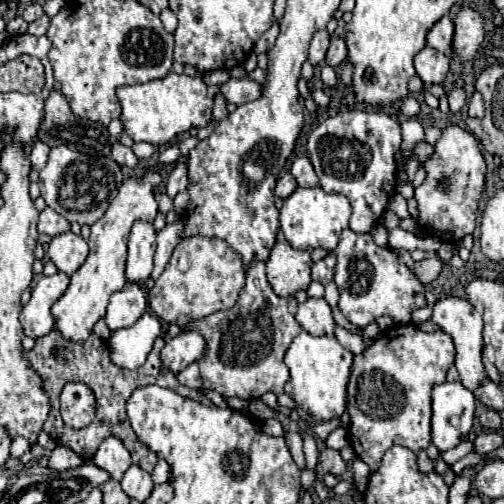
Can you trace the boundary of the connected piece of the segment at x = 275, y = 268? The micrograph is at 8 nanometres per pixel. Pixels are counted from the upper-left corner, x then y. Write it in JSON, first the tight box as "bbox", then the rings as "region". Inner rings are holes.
{"bbox":[267,239,313,295],"region":[[[279,239],[267,259],[267,279],[277,295],[295,295],[309,287],[311,265],[313,259],[309,251],[297,251],[287,241]]]}

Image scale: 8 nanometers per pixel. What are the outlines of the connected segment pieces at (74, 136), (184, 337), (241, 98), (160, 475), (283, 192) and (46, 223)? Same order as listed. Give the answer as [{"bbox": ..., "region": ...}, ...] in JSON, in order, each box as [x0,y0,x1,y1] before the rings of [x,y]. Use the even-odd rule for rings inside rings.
[{"bbox":[37,89,111,157],"region":[[[53,89],[51,95],[47,97],[47,101],[45,101],[45,119],[39,125],[37,139],[47,143],[49,147],[67,145],[67,147],[73,147],[75,151],[81,151],[81,153],[87,153],[87,155],[93,155],[93,157],[111,153],[107,127],[101,125],[101,123],[95,123],[95,121],[89,121],[89,119],[75,117],[69,103],[67,103],[67,99],[65,99],[65,95],[61,91],[57,91],[57,89]]]},{"bbox":[161,329,205,371],"region":[[[183,329],[177,337],[167,339],[163,351],[161,351],[161,361],[173,371],[185,369],[189,363],[199,361],[205,349],[205,339],[197,329]]]},{"bbox":[221,79,261,105],"region":[[[229,79],[227,83],[221,85],[221,93],[229,103],[241,105],[261,97],[261,83],[253,79]]]},{"bbox":[151,459,169,485],"region":[[[161,459],[161,461],[155,465],[151,477],[153,477],[153,483],[155,483],[155,485],[159,485],[159,483],[167,483],[167,481],[169,481],[169,465]]]},{"bbox":[275,173,297,199],"region":[[[285,173],[283,177],[279,177],[277,181],[277,187],[275,187],[275,195],[281,197],[281,199],[287,199],[293,191],[297,189],[297,181],[293,179],[291,173]]]},{"bbox":[37,207,69,237],"region":[[[45,207],[39,213],[39,223],[37,223],[37,231],[39,233],[47,233],[49,237],[55,237],[59,233],[69,231],[69,221],[61,215],[57,215],[51,207]]]}]

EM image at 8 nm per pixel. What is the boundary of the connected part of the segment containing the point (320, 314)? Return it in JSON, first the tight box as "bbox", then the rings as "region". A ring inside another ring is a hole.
{"bbox":[295,297,335,335],"region":[[[309,297],[305,303],[299,305],[295,319],[311,335],[333,335],[335,321],[331,315],[331,307],[325,299]]]}

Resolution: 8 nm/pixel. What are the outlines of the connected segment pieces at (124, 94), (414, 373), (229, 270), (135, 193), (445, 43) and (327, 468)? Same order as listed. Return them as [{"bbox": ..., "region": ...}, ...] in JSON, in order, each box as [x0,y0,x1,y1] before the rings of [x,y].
[{"bbox":[117,73,213,145],"region":[[[167,73],[161,79],[153,79],[143,85],[129,85],[117,89],[119,103],[123,107],[121,121],[125,133],[133,141],[145,141],[151,145],[163,145],[173,141],[179,133],[189,131],[191,127],[205,127],[213,119],[213,99],[207,97],[207,85],[201,75],[177,75]]]},{"bbox":[347,325,455,471],"region":[[[395,325],[389,331],[381,333],[375,343],[365,349],[361,355],[355,355],[353,369],[347,385],[347,413],[351,417],[349,423],[349,441],[359,449],[359,459],[369,465],[371,471],[377,471],[385,451],[391,445],[409,447],[417,459],[421,471],[431,471],[433,461],[427,457],[427,445],[431,443],[431,389],[433,385],[445,383],[447,369],[455,359],[453,341],[445,331],[425,333],[417,325]]]},{"bbox":[147,235,245,327],"region":[[[193,235],[183,239],[175,247],[165,271],[155,281],[153,289],[149,289],[147,299],[151,311],[157,317],[167,323],[177,323],[179,327],[185,327],[191,321],[199,321],[211,313],[233,307],[243,285],[245,267],[241,255],[233,251],[225,239]]]},{"bbox":[51,171,161,343],"region":[[[149,171],[145,177],[139,179],[127,179],[117,197],[107,207],[105,215],[91,225],[91,237],[89,237],[89,257],[87,261],[71,275],[71,283],[67,291],[61,295],[61,299],[51,307],[53,319],[55,319],[55,331],[73,341],[83,343],[89,339],[93,325],[105,317],[105,309],[109,303],[109,297],[115,291],[121,291],[127,283],[125,277],[125,259],[127,259],[127,237],[131,231],[133,221],[137,219],[149,219],[153,221],[157,215],[157,201],[153,197],[155,187],[161,183],[161,175],[155,171]]]},{"bbox":[427,17,453,53],"region":[[[441,17],[427,33],[427,45],[441,51],[449,53],[449,39],[453,37],[453,23],[449,23],[449,17]]]},{"bbox":[319,447,345,477],"region":[[[323,447],[321,453],[319,453],[319,465],[323,469],[323,473],[333,473],[335,477],[343,475],[345,473],[345,461],[341,459],[339,451],[335,449],[329,449],[329,447]]]}]

